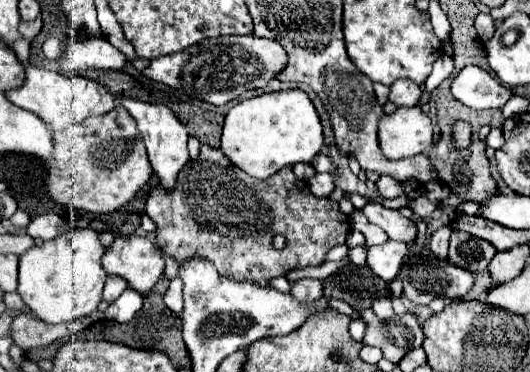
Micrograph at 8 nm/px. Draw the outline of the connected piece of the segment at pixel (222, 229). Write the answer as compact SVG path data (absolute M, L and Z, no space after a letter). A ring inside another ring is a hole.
M201 147L199 159L195 159L195 161L191 159L191 161L181 169L177 187L175 187L169 195L165 195L165 191L161 191L161 187L153 189L153 191L149 193L149 197L147 197L145 213L147 213L147 215L155 221L155 225L157 225L157 229L155 229L155 243L159 245L159 249L161 249L163 253L171 255L171 257L177 259L177 261L185 261L185 259L189 259L189 257L205 257L205 259L209 259L209 261L215 263L215 267L221 271L221 275L229 275L229 277L239 279L239 281L253 281L253 283L257 283L257 285L261 285L261 287L269 285L271 279L275 279L275 277L279 277L279 275L285 275L285 273L291 271L291 269L303 269L303 267L307 267L307 265L321 265L321 263L325 261L327 251L329 251L331 247L335 247L335 245L343 245L345 239L347 239L347 233L349 233L349 229L351 229L349 219L339 211L339 205L337 205L335 201L331 201L331 199L319 199L319 197L315 197L315 195L309 191L309 185L307 185L305 181L299 181L299 179L293 175L291 167L285 167L285 169L277 171L275 175L271 175L269 179L259 181L259 179L253 179L253 177L245 175L239 167L233 167L225 157L221 157L221 151L219 151L219 149L213 149L213 147ZM275 235L283 235L283 237L287 239L287 243L285 243L285 247L283 247L281 251L273 247L273 237L275 237Z

